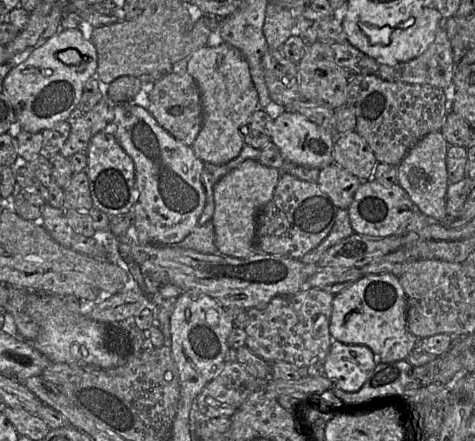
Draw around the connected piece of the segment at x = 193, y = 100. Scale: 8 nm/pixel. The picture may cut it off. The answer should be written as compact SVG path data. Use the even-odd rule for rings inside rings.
M168 73L158 79L148 95L148 111L158 124L187 146L195 141L202 126L202 105L199 88L188 73Z

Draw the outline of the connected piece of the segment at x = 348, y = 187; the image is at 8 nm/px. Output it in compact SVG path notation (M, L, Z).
M335 163L319 171L317 184L337 208L347 209L362 180Z

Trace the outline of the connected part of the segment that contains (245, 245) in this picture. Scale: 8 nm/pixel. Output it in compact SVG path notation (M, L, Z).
M246 159L215 184L215 210L211 221L218 253L246 258L257 250L255 244L257 216L273 197L280 175L280 169L267 167L258 160Z

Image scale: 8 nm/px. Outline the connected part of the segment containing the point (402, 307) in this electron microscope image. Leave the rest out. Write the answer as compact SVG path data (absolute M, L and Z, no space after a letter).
M368 274L334 295L329 331L332 339L365 345L380 354L388 339L403 335L407 328L407 298L398 276Z

